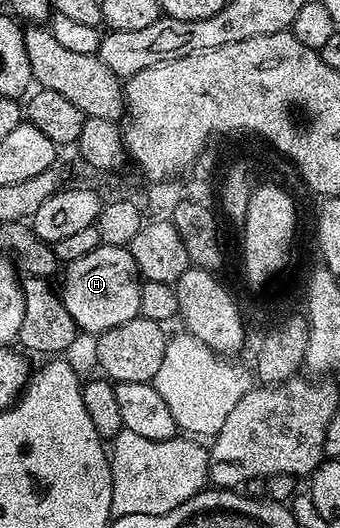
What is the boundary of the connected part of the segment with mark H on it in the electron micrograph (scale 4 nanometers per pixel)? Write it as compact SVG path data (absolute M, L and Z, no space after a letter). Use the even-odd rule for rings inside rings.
M102 246L66 268L67 280L61 286L63 303L69 309L80 332L102 333L130 319L140 318L143 289L139 266L125 247Z

